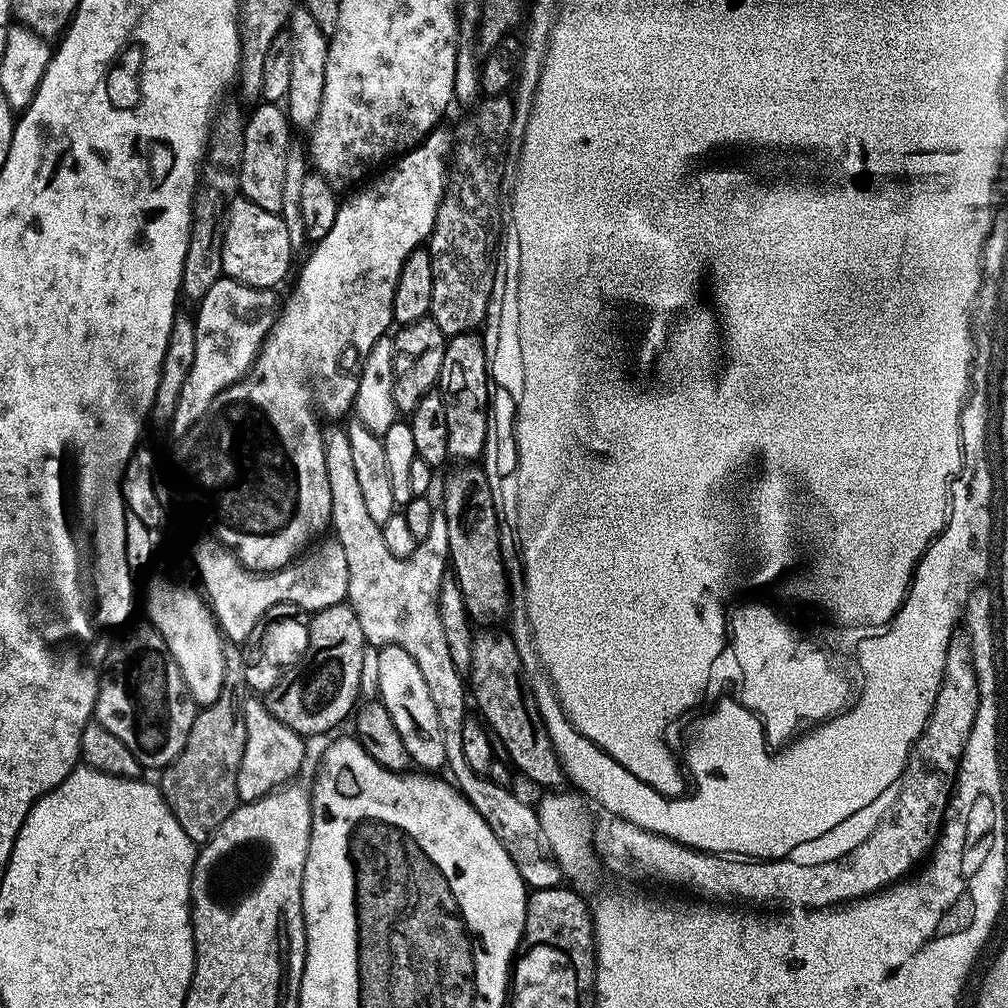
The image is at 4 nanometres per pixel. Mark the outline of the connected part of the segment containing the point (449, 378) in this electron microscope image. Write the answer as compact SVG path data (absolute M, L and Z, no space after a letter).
M467 332L453 336L446 346L446 358L442 358L442 374L438 391L442 402L446 402L446 426L450 438L450 457L456 462L476 462L481 459L486 446L487 416L490 395L487 354L484 349L484 337L476 332Z

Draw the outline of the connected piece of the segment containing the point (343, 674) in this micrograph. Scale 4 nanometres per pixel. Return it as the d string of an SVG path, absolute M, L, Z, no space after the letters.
M345 602L315 613L312 616L312 626L308 629L306 651L299 665L300 673L297 676L289 675L278 686L274 686L272 692L267 693L266 703L270 714L274 714L278 722L290 726L290 730L305 738L324 736L327 732L334 731L348 715L349 719L357 711L358 701L361 699L360 683L364 680L364 648L366 649L366 641L362 622L351 604Z

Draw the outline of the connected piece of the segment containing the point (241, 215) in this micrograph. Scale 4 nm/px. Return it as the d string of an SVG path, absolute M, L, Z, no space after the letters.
M243 198L233 200L228 207L226 223L222 228L220 253L225 277L251 288L279 289L279 284L292 272L294 249L283 215L262 210L262 206Z

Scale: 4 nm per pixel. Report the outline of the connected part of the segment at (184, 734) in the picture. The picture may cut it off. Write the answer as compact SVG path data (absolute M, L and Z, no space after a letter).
M151 626L140 628L128 640L128 653L124 661L116 668L116 673L101 687L100 697L96 700L95 723L106 726L114 738L126 742L130 754L138 758L138 762L145 769L157 768L163 770L169 768L182 754L186 746L186 738L190 738L190 730L194 730L198 705L188 693L186 682L182 678L182 670L178 662L168 649L168 643L162 638L162 634Z

